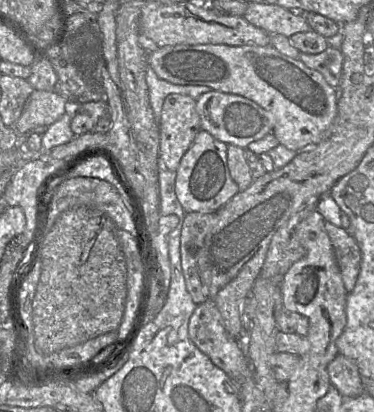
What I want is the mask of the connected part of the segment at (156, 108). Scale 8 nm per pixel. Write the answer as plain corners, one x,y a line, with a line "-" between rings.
149,66
146,68
145,80
148,87
151,107
157,122
161,116
164,99
169,94
187,95
196,100
200,95
213,91
207,86
172,84
161,79

